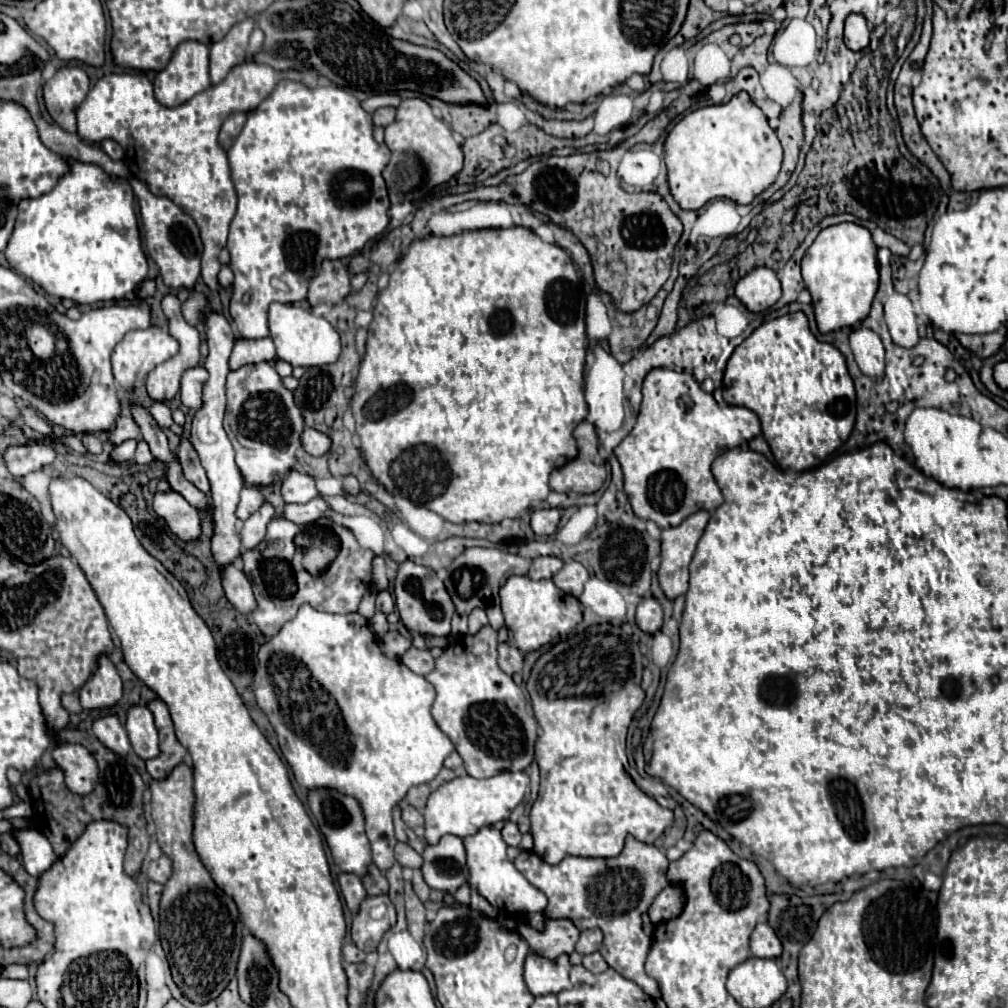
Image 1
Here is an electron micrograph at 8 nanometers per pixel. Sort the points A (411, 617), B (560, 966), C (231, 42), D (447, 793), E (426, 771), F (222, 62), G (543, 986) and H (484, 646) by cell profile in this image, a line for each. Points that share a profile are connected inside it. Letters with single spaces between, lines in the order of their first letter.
A
B G
C F
D
E
H

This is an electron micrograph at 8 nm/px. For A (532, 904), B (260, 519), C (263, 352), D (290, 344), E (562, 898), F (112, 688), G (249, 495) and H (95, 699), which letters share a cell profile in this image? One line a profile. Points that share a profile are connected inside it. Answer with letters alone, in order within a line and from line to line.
A
B
C
D
E
F H
G

